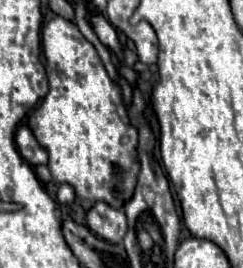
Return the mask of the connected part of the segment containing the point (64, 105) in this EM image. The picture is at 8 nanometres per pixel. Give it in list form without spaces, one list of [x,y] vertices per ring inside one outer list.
[[[55,17],[43,27],[43,53],[45,53],[45,69],[49,79],[49,91],[41,99],[41,103],[29,113],[27,125],[33,131],[37,143],[47,151],[47,167],[57,185],[67,183],[75,189],[77,199],[83,209],[89,211],[97,201],[105,201],[113,209],[123,209],[125,201],[133,197],[133,189],[137,185],[137,129],[129,125],[129,113],[123,105],[121,89],[107,75],[105,65],[95,51],[95,47],[79,33],[77,25]]]

